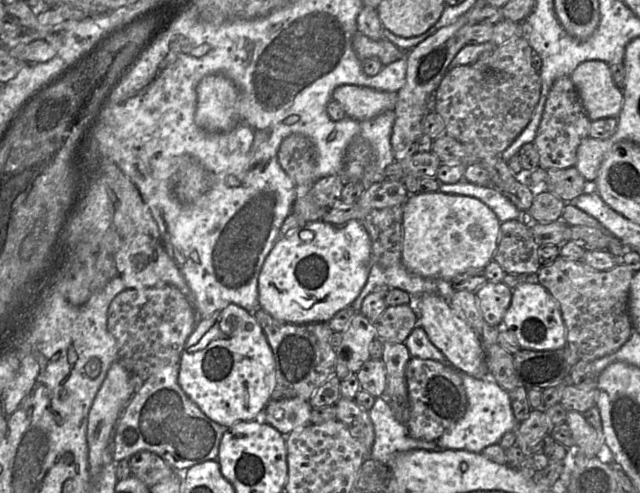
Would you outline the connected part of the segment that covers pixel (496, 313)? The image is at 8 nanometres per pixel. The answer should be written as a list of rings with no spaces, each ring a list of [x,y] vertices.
[[[488,281],[475,293],[479,309],[487,324],[501,329],[503,317],[511,303],[512,290],[503,282]]]

